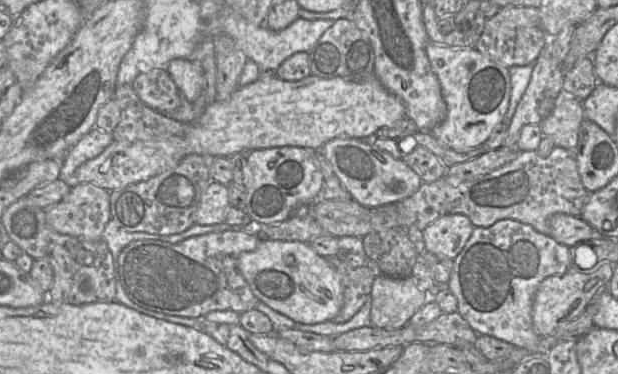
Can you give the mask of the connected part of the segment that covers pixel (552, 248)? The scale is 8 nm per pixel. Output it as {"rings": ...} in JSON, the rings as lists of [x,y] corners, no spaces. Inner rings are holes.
{"rings":[[[504,219],[490,227],[474,227],[466,245],[453,261],[453,270],[447,286],[457,299],[457,312],[471,328],[479,335],[495,337],[515,347],[524,348],[531,356],[546,355],[537,353],[541,337],[533,326],[534,298],[545,278],[561,275],[570,267],[570,248],[528,224]]]}

